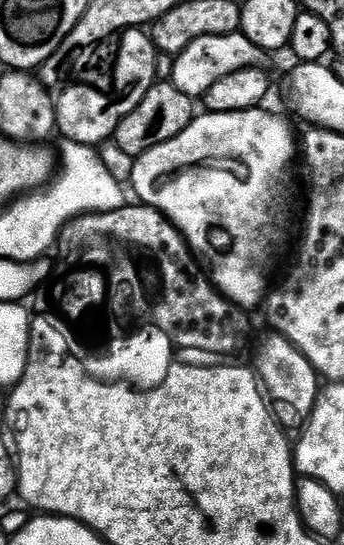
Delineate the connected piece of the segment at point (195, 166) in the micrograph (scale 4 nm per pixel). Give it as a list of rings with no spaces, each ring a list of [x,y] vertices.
[[[256,108],[253,110],[246,110],[245,112],[225,112],[224,114],[209,114],[206,112],[200,113],[198,116],[192,120],[189,125],[185,128],[185,132],[181,132],[177,136],[173,136],[173,140],[165,140],[165,144],[157,144],[157,148],[149,148],[149,152],[145,152],[139,158],[134,159],[133,165],[135,166],[131,170],[131,186],[130,189],[133,191],[135,189],[135,194],[140,203],[144,206],[152,206],[154,210],[158,210],[160,214],[163,214],[167,217],[167,220],[175,225],[176,228],[179,229],[179,233],[182,234],[183,238],[187,241],[188,246],[191,247],[192,251],[197,255],[198,261],[202,263],[205,267],[206,273],[209,275],[214,287],[219,291],[220,294],[223,295],[224,298],[227,298],[231,302],[234,302],[236,306],[240,308],[252,308],[251,306],[255,306],[264,301],[265,295],[268,293],[269,285],[267,286],[267,269],[271,266],[271,253],[275,250],[275,241],[279,238],[279,225],[283,222],[283,217],[286,216],[287,210],[283,207],[283,177],[287,174],[287,169],[291,166],[291,161],[295,158],[295,150],[297,154],[297,134],[295,138],[295,134],[291,131],[291,126],[286,122],[285,119],[282,118],[279,114],[270,114],[267,111],[267,108]]]

